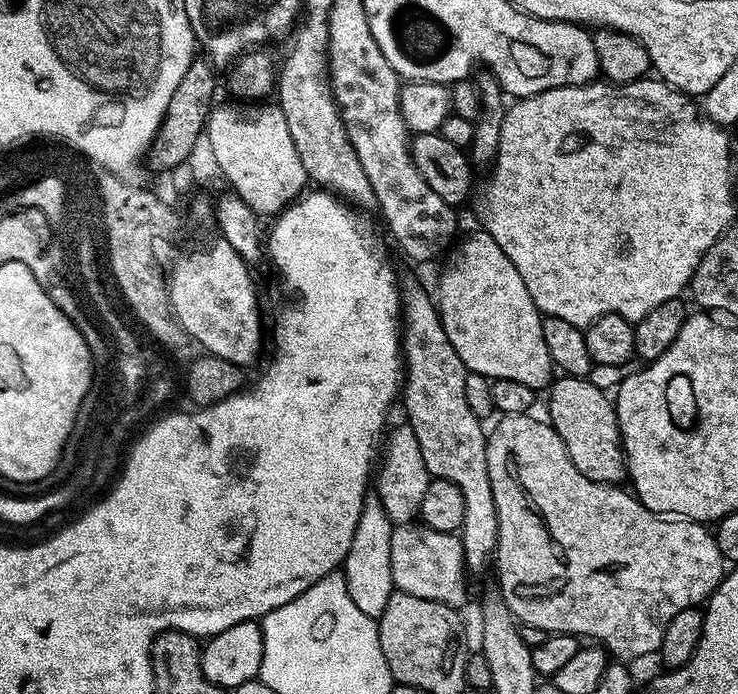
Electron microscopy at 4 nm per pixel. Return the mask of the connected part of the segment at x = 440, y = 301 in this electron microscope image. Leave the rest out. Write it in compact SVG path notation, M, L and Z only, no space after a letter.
M481 228L474 230L466 240L457 241L449 249L438 280L436 301L443 329L469 372L480 373L491 380L507 378L541 391L549 387L554 378L554 365L543 336L542 314L534 306L517 267L494 242L493 236Z

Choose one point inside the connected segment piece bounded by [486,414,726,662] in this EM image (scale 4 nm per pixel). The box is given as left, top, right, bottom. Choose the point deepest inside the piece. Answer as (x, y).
(575, 556)

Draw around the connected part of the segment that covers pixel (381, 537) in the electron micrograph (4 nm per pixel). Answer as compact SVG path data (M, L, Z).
M372 490L365 493L362 514L355 527L354 539L342 565L347 593L358 600L364 613L378 616L385 609L388 598L395 591L393 571L390 570L390 538L393 536L392 520L382 506L381 498Z

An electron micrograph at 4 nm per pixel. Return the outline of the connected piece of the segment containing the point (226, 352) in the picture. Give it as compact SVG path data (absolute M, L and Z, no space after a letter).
M215 238L205 248L196 248L189 256L180 256L170 264L168 297L174 314L187 334L189 341L201 344L203 351L231 364L249 366L260 356L260 347L265 347L266 332L260 329L260 300L256 297L256 284L248 273L249 261L242 259L238 250L222 238Z

